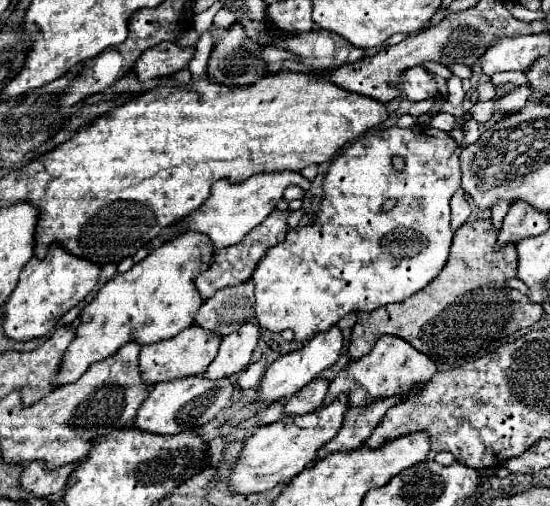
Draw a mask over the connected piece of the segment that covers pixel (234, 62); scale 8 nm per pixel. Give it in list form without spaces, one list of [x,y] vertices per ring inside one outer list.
[[[241,23],[219,33],[207,63],[207,77],[211,81],[227,87],[245,87],[269,75],[267,63],[251,55],[251,51],[245,51],[247,39],[251,37]]]

